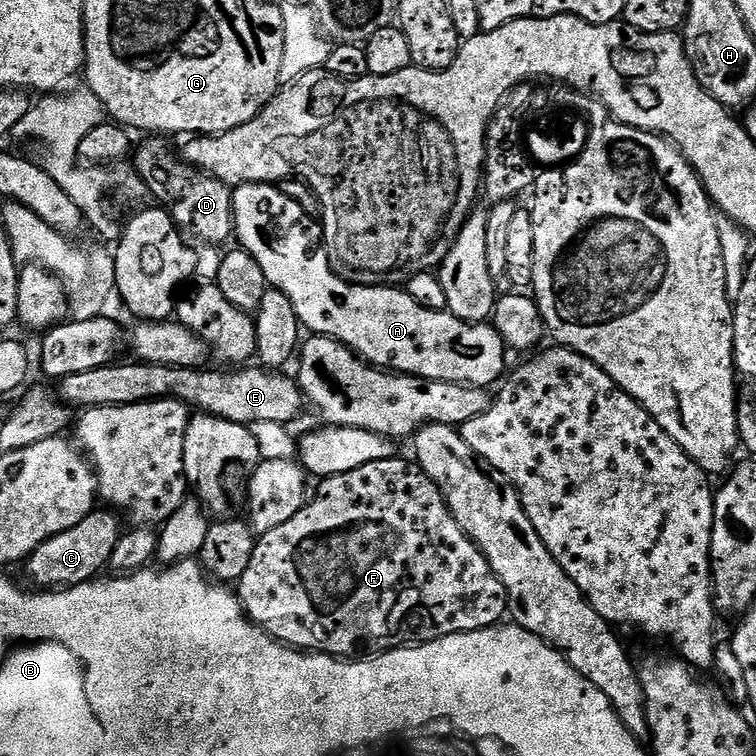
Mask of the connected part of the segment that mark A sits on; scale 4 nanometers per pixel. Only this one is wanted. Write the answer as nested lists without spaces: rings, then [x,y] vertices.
[[[272,182],[266,184],[237,184],[232,188],[232,222],[234,225],[234,236],[235,239],[240,239],[240,242],[238,242],[239,247],[250,253],[254,260],[258,262],[259,266],[261,266],[262,273],[265,275],[267,283],[274,286],[276,290],[281,291],[287,298],[290,298],[290,302],[292,302],[294,306],[294,313],[296,313],[301,325],[303,325],[309,333],[334,338],[340,344],[345,344],[347,348],[351,348],[356,355],[368,361],[369,364],[374,364],[378,368],[391,370],[393,372],[402,372],[406,376],[421,376],[427,380],[442,380],[444,382],[454,382],[455,384],[470,384],[474,388],[488,388],[503,374],[506,345],[503,338],[496,332],[491,323],[470,324],[453,316],[448,310],[436,311],[434,309],[428,309],[426,306],[420,305],[407,290],[400,289],[399,292],[399,287],[396,286],[354,284],[350,280],[345,280],[343,275],[338,274],[336,269],[333,268],[332,263],[328,261],[328,250],[324,247],[323,225],[320,225],[317,221],[315,223],[308,216],[304,217],[303,206],[288,193],[278,188],[281,187],[278,187]]]

